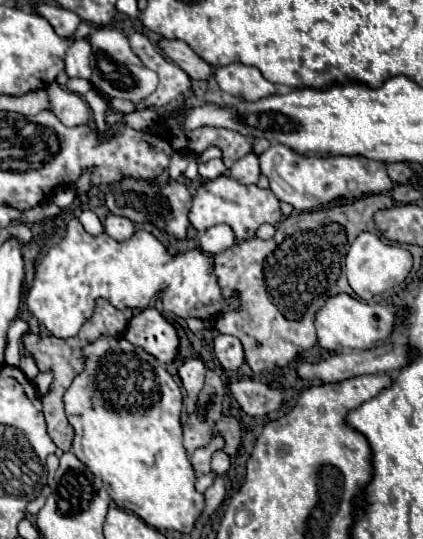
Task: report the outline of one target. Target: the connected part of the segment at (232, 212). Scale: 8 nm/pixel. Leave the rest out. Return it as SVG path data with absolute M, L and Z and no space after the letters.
M218 176L216 180L204 182L198 188L188 218L196 230L208 230L216 224L228 224L232 226L238 240L248 240L248 238L254 238L258 226L262 226L264 222L278 224L282 218L282 212L280 212L280 202L272 190L262 190L258 186L244 186L234 178Z

